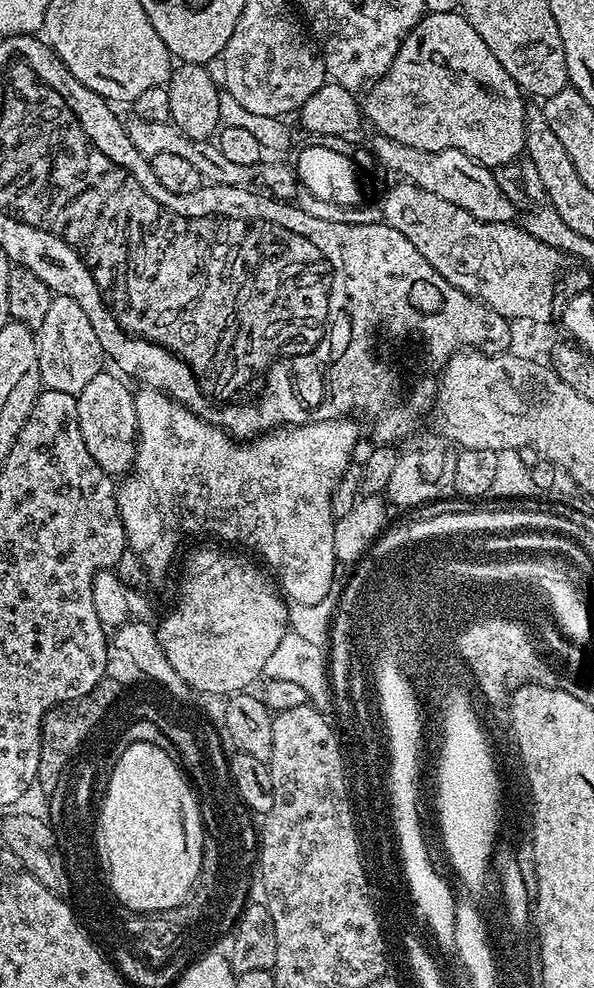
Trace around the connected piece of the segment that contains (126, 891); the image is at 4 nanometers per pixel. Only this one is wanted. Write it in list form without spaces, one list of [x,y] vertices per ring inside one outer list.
[[[138,741],[130,745],[116,760],[113,770],[106,776],[108,785],[104,788],[104,801],[100,804],[100,817],[95,817],[94,831],[99,835],[100,856],[103,856],[104,867],[108,868],[109,876],[112,876],[112,887],[119,893],[121,900],[128,905],[132,914],[138,912],[153,912],[159,914],[172,907],[178,907],[186,901],[199,878],[200,867],[203,864],[203,822],[200,820],[200,806],[197,793],[190,783],[188,776],[182,771],[181,765],[169,754],[160,750],[158,746],[150,742]]]

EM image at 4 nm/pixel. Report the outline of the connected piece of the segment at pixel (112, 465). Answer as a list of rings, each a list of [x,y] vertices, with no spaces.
[[[110,372],[97,374],[76,397],[76,405],[86,450],[90,450],[94,462],[98,462],[104,472],[120,478],[136,463],[136,398],[133,389],[128,389],[119,375],[111,376]]]

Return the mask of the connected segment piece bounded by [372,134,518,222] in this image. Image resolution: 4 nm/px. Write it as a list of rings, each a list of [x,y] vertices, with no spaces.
[[[379,134],[373,137],[372,152],[382,167],[389,168],[392,172],[401,172],[404,175],[401,177],[407,183],[416,184],[422,190],[430,190],[438,194],[438,198],[454,202],[454,206],[462,206],[462,210],[474,214],[474,218],[482,222],[508,222],[518,212],[516,204],[508,200],[506,194],[498,188],[493,169],[462,154],[462,150],[418,150],[402,146]]]

